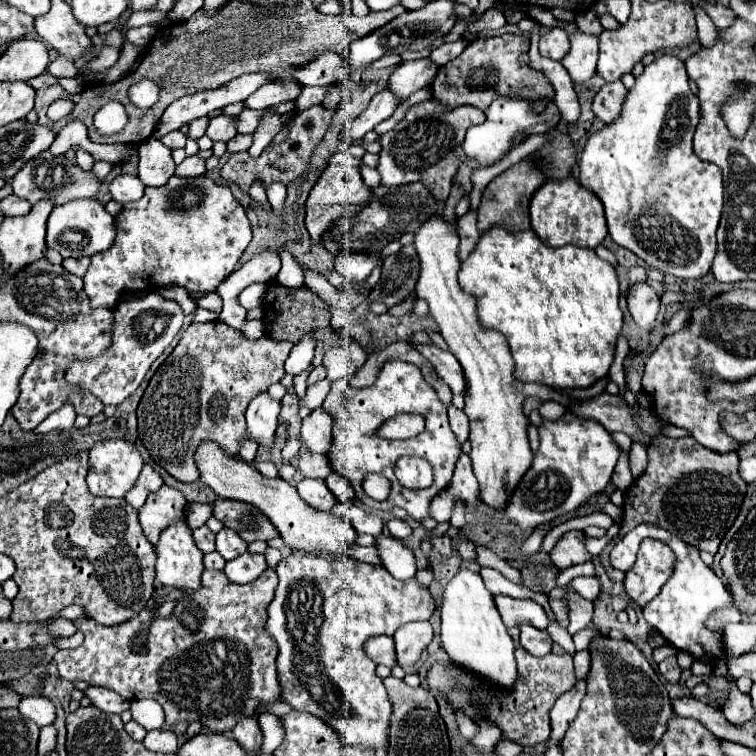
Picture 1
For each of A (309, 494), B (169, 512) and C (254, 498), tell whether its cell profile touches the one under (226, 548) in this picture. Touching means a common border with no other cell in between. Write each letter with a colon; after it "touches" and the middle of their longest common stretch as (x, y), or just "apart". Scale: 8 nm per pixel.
A: apart
B: apart
C: apart

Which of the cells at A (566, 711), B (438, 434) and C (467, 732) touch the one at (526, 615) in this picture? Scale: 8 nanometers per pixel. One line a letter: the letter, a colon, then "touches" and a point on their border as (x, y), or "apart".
A: apart
B: apart
C: apart

